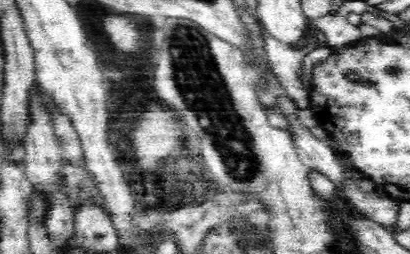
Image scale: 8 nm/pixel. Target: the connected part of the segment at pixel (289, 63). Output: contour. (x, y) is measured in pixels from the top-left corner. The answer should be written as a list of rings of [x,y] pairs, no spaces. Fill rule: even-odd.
[[[262,23],[260,26],[265,37],[266,58],[268,58],[270,70],[299,109],[310,109],[310,94],[300,79],[302,59],[316,47],[323,47],[326,44],[311,39],[305,48],[292,49],[291,46],[272,38],[268,31],[265,31]]]

